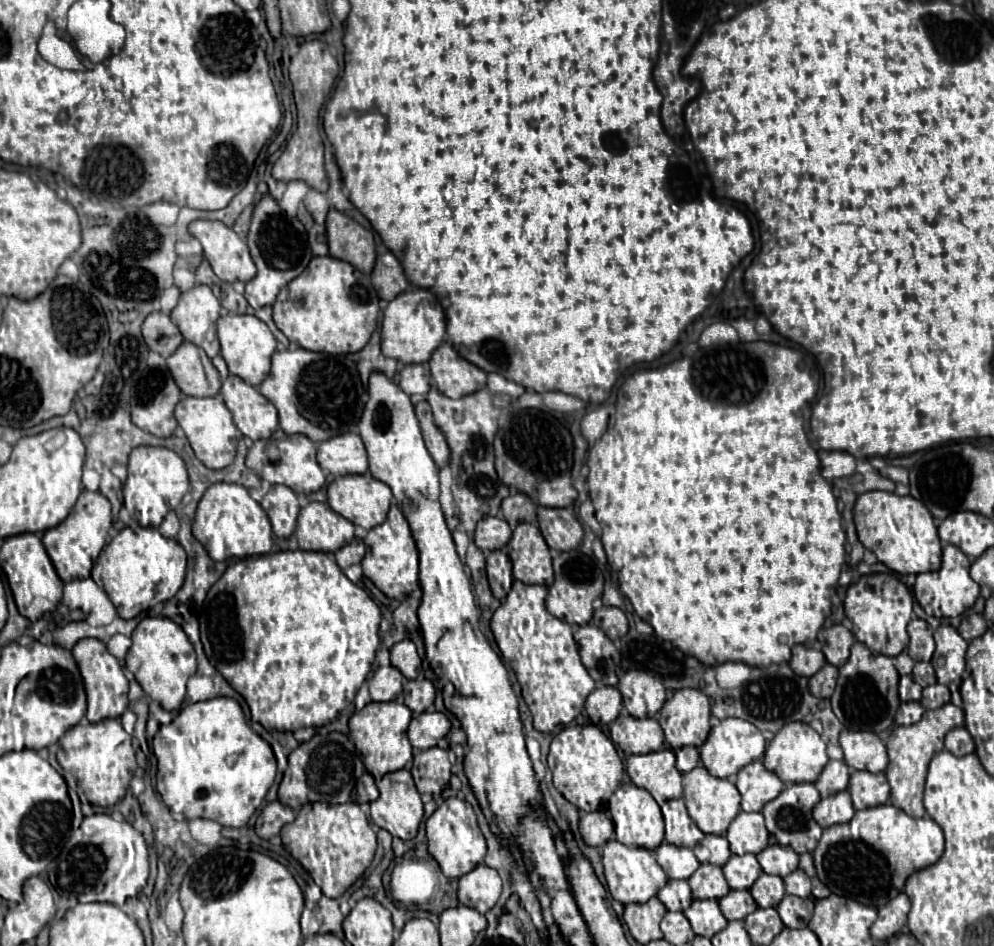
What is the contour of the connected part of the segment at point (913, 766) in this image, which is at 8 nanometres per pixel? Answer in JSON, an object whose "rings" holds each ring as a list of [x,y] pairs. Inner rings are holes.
{"rings":[[[946,703],[934,711],[926,711],[922,721],[908,725],[908,727],[896,727],[886,743],[888,755],[890,755],[890,765],[886,769],[886,777],[892,789],[890,801],[892,805],[904,809],[910,817],[922,817],[926,813],[924,803],[922,803],[922,793],[924,793],[924,779],[928,773],[928,763],[932,755],[936,753],[936,741],[944,739],[944,735],[954,729],[964,725],[964,711],[952,703]]]}

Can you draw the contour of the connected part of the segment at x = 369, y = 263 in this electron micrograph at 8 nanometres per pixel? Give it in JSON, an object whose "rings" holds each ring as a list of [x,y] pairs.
{"rings":[[[330,211],[326,219],[326,235],[330,255],[358,267],[364,275],[370,275],[376,261],[374,235],[360,223],[340,211]]]}

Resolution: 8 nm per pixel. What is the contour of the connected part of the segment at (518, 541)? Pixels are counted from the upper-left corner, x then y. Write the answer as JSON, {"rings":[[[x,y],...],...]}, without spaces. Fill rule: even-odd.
{"rings":[[[520,523],[508,543],[508,555],[514,565],[514,577],[528,585],[550,587],[552,557],[542,533],[532,523]]]}

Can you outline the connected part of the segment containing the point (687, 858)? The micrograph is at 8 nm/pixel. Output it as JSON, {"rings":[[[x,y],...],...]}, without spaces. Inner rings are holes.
{"rings":[[[666,841],[656,849],[656,861],[670,879],[688,879],[700,867],[692,849],[676,847]]]}

